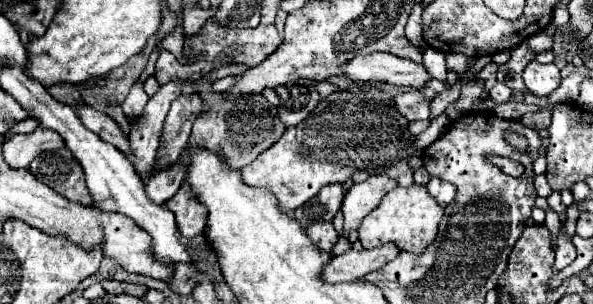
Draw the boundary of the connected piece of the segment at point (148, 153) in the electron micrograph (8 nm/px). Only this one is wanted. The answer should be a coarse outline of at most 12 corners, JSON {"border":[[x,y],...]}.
{"border":[[171,80],[131,124],[133,166],[153,174],[165,116],[187,80]]}

